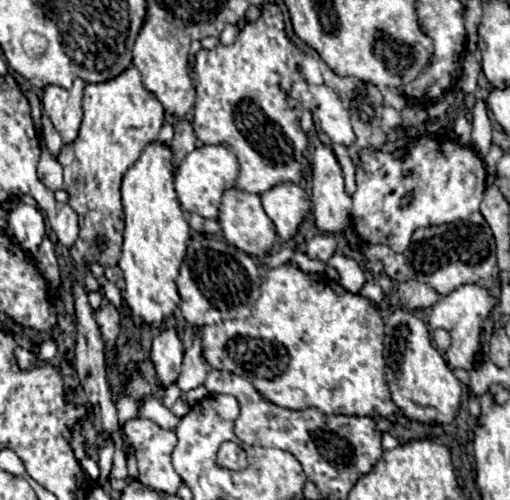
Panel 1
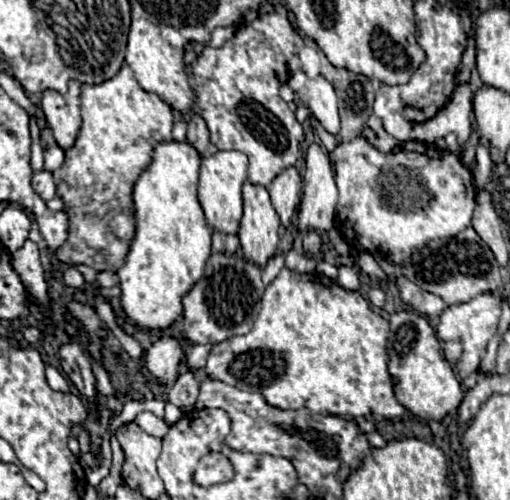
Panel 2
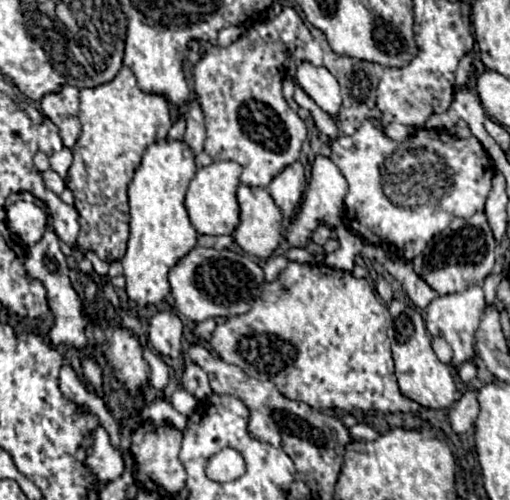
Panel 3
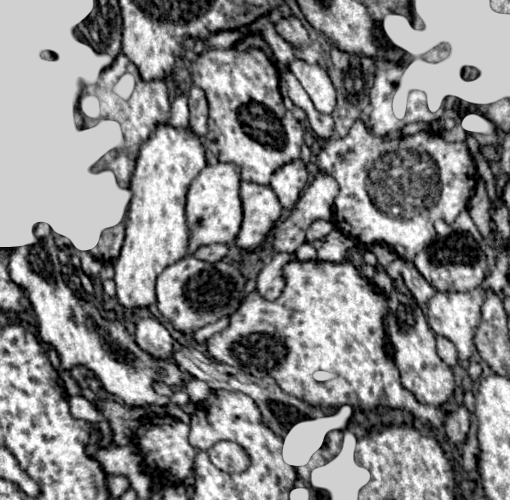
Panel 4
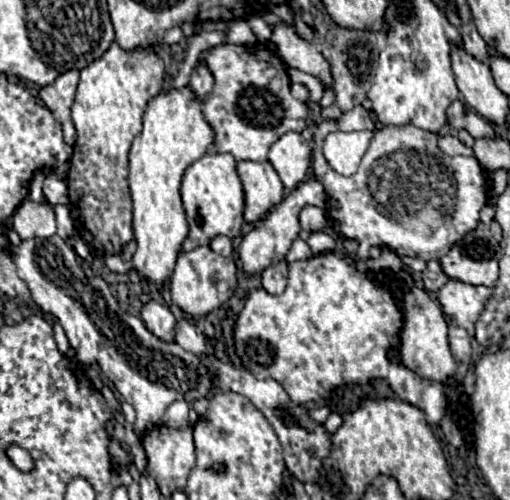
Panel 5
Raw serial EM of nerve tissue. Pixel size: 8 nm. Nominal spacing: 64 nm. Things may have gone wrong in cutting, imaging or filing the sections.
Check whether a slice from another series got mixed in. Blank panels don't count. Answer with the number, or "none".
none

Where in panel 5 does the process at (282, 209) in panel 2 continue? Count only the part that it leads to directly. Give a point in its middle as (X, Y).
(290, 154)

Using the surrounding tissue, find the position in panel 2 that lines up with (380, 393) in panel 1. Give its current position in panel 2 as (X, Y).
(377, 396)

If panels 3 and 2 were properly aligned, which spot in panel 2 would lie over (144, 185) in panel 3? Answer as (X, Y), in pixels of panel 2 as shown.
(153, 180)

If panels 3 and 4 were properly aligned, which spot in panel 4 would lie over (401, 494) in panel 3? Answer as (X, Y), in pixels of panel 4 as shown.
(401, 498)

